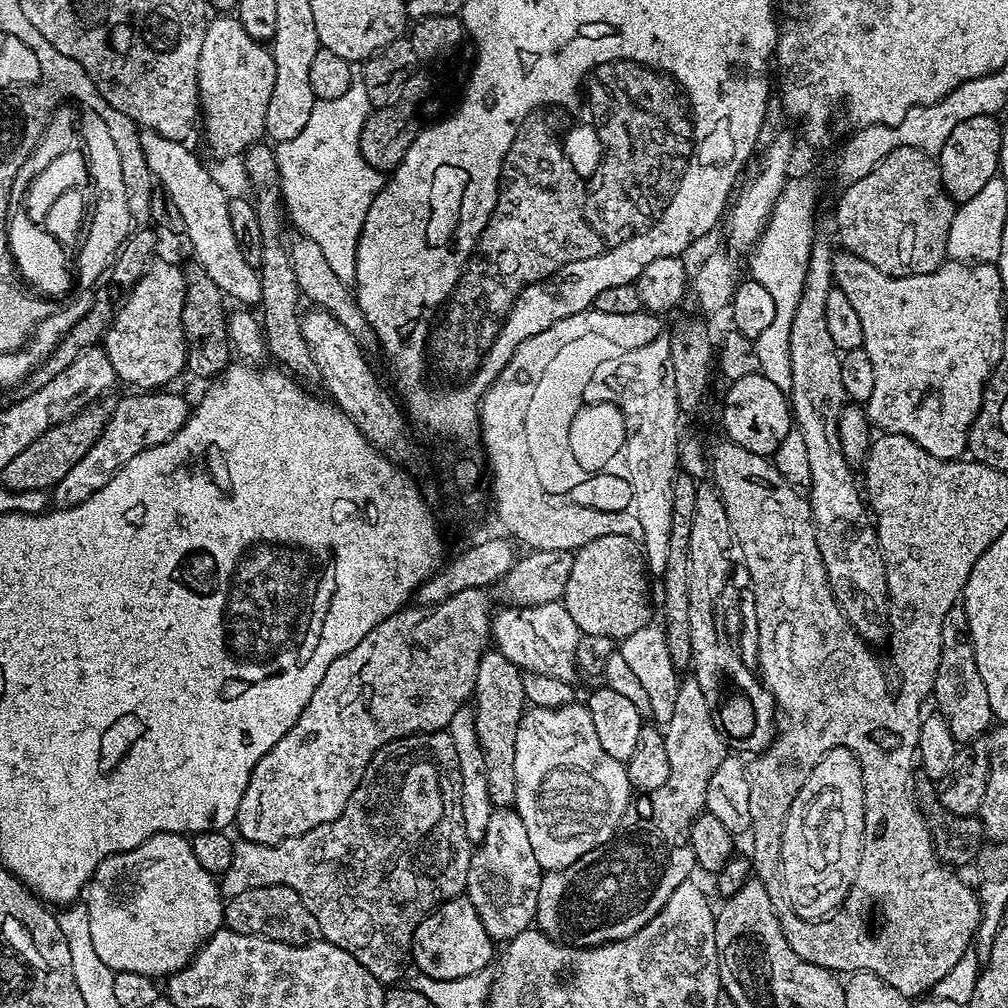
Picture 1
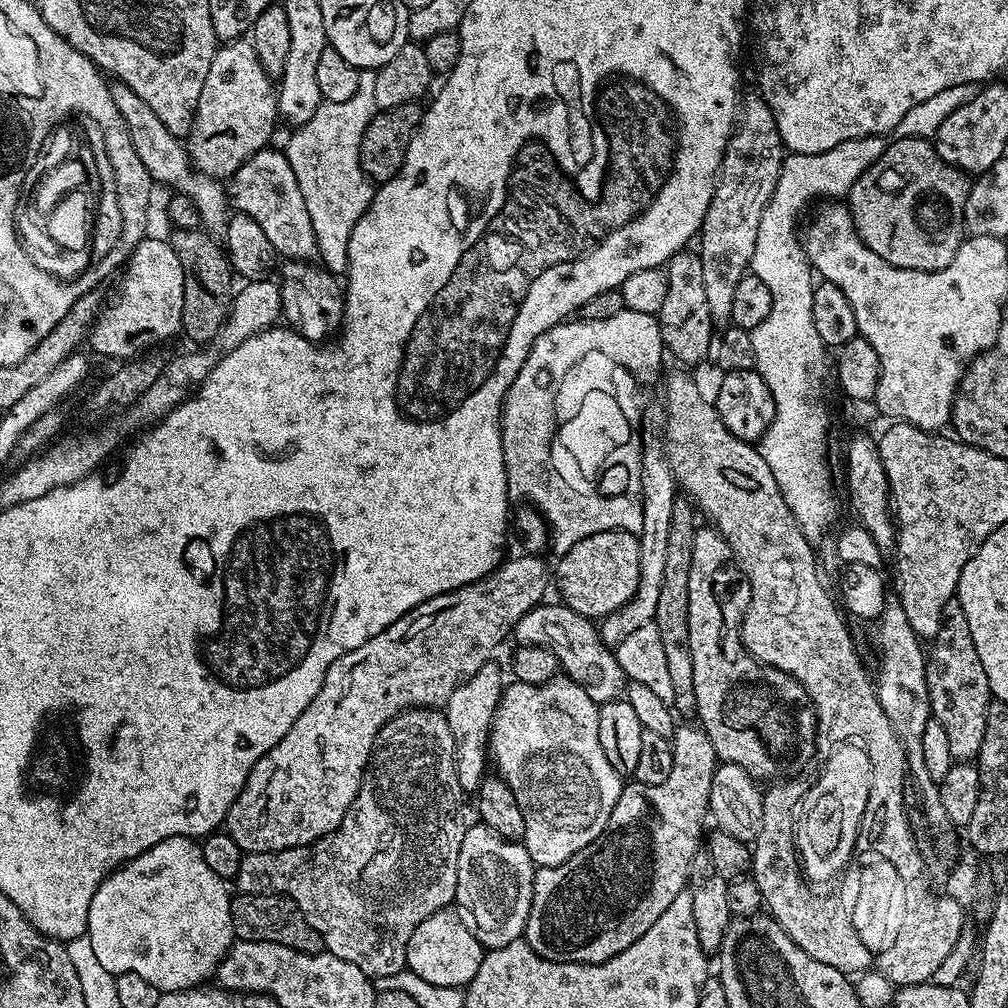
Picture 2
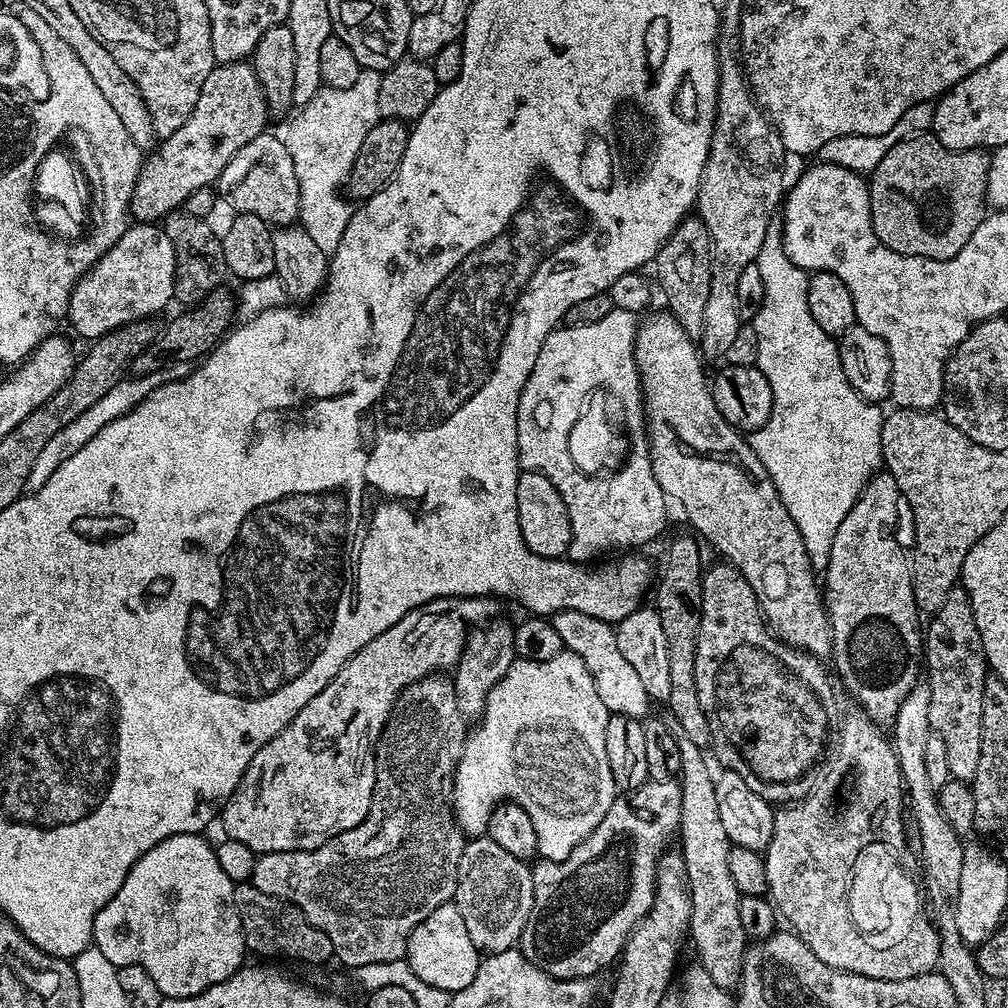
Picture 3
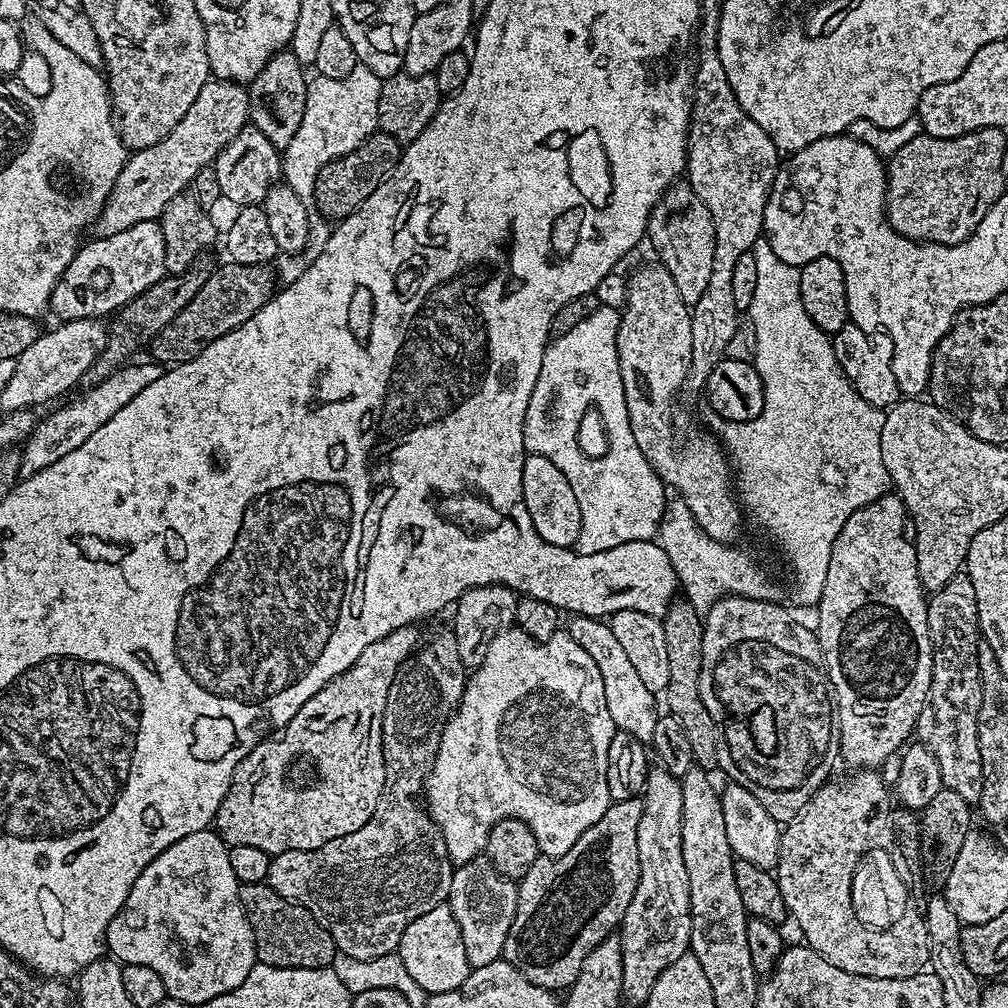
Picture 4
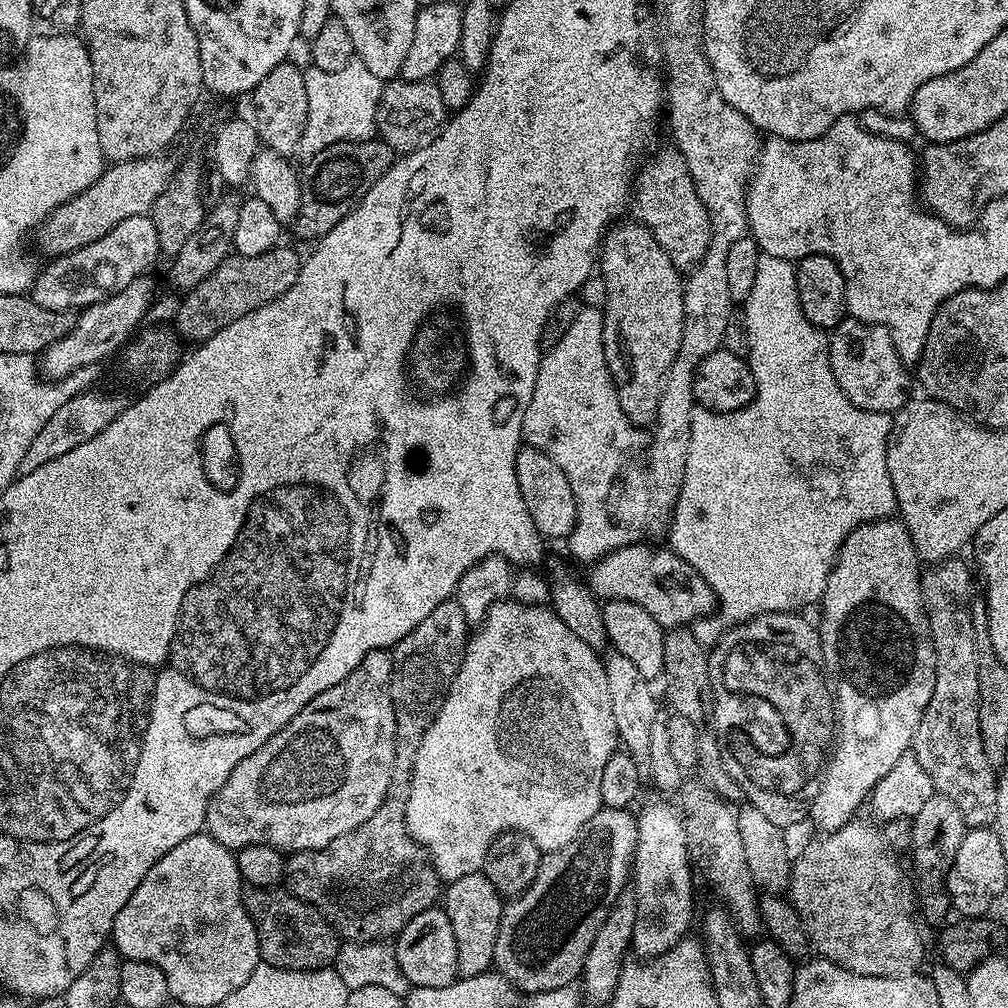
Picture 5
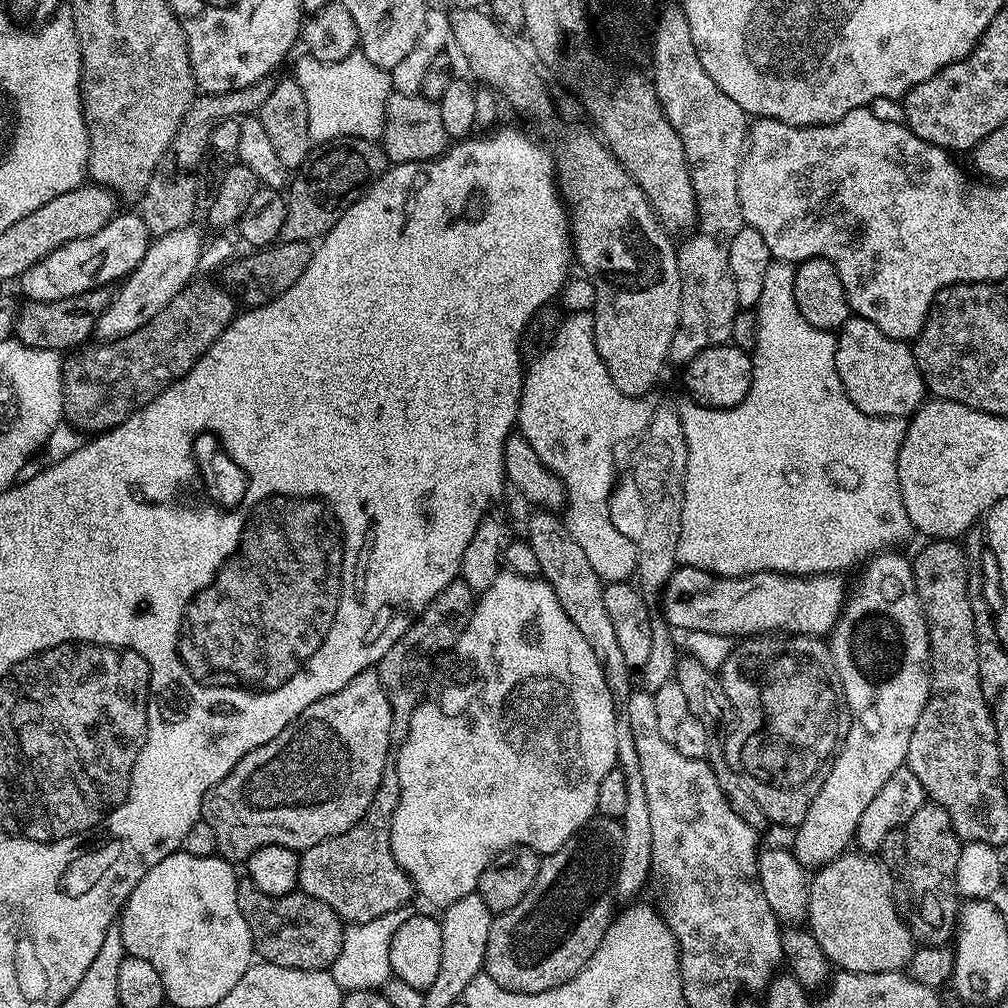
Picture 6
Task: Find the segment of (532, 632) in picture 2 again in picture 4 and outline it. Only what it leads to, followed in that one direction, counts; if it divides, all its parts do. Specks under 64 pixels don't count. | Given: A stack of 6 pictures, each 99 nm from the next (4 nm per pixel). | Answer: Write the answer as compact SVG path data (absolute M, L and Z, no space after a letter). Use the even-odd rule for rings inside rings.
M572 616L566 625L566 631L590 658L594 658L594 666L598 666L598 674L602 674L602 690L606 690L606 710L610 710L610 718L621 732L632 734L640 741L649 743L657 725L660 710L656 708L657 697L643 685L642 678L631 665L629 656L622 651L618 638L614 638L611 623L595 616Z

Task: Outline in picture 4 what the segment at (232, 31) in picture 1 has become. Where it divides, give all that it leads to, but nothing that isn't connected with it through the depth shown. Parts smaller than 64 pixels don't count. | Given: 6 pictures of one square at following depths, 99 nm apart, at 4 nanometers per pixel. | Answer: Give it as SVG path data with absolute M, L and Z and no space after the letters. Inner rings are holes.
M210 78L206 86L202 86L198 98L194 98L190 110L186 110L182 122L178 122L162 142L154 142L149 148L137 148L129 155L122 166L122 174L118 174L118 182L114 182L114 190L110 190L106 202L98 209L95 235L119 234L138 222L159 221L166 210L166 202L185 191L194 174L209 167L230 138L248 123L247 87L235 80Z

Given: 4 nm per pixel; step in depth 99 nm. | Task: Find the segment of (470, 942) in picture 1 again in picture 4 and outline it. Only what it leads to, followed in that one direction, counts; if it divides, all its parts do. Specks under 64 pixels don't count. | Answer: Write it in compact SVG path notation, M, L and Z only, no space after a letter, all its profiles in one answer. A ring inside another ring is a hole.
M448 903L434 906L434 910L422 914L422 918L414 918L400 939L398 955L402 958L402 966L406 966L410 978L422 986L425 994L442 994L446 990L458 990L462 982L466 982L469 974L466 946L462 942L462 930L458 930L458 918L450 910Z

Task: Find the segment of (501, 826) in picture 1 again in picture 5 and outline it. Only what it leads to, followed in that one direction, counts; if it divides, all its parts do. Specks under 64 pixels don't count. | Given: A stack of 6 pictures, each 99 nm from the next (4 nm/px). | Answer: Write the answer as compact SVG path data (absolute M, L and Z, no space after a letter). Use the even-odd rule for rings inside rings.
M483 871L466 874L466 878L451 881L443 889L442 907L454 926L454 943L458 948L457 973L460 976L477 976L493 967L494 938L498 938L498 926L504 913L502 897L490 886Z

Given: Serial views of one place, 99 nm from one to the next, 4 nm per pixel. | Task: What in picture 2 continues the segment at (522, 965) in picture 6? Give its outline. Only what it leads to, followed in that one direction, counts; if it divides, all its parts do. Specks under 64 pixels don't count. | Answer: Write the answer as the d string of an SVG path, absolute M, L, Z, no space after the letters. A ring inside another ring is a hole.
M684 722L684 725L681 728L679 725L670 736L674 766L670 769L670 778L666 778L666 782L662 782L658 786L646 786L635 782L625 783L621 787L618 802L606 822L606 830L602 830L602 834L598 834L598 838L594 838L594 842L590 842L590 846L582 846L582 850L578 850L578 854L574 854L569 860L558 866L536 868L536 877L532 883L532 905L522 939L542 958L553 960L559 964L601 964L606 962L610 958L614 958L614 954L622 954L622 950L626 950L626 946L638 942L638 938L642 938L642 934L646 934L646 930L650 930L650 926L654 926L654 922L658 922L658 918L662 918L662 914L668 909L670 902L674 902L674 898L678 898L678 894L685 891L687 884L684 883L688 880L688 871L691 870L692 863L696 860L696 851L700 848L700 835L704 832L704 816L706 820L710 812L708 799L712 789L712 779L718 767L714 742L710 742L707 732L698 730L697 725L693 724Z

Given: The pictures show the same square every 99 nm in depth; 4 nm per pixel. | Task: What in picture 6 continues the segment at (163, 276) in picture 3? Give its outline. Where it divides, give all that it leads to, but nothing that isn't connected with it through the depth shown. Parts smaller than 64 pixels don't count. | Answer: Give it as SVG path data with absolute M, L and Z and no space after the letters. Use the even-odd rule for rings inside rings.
M117 213L107 226L88 238L75 239L66 248L54 250L41 262L35 263L30 270L20 276L18 284L30 302L61 301L117 283L128 276L145 256L152 241L151 233L139 213Z

